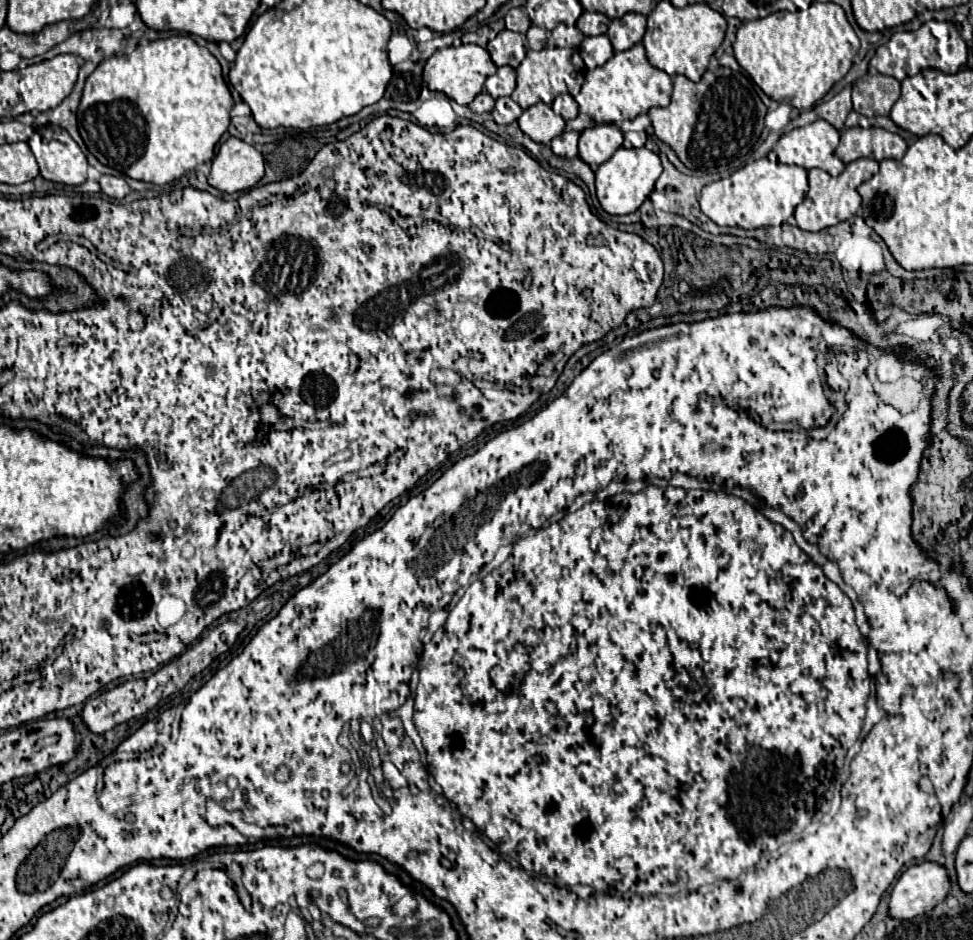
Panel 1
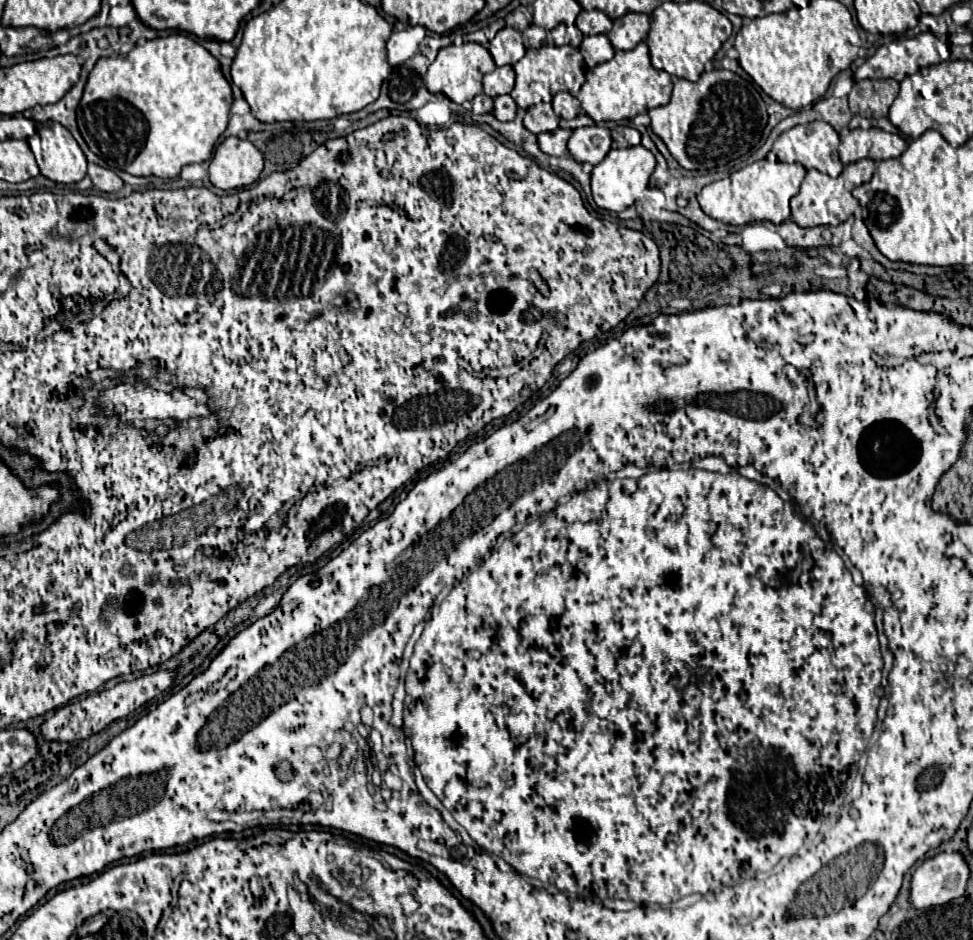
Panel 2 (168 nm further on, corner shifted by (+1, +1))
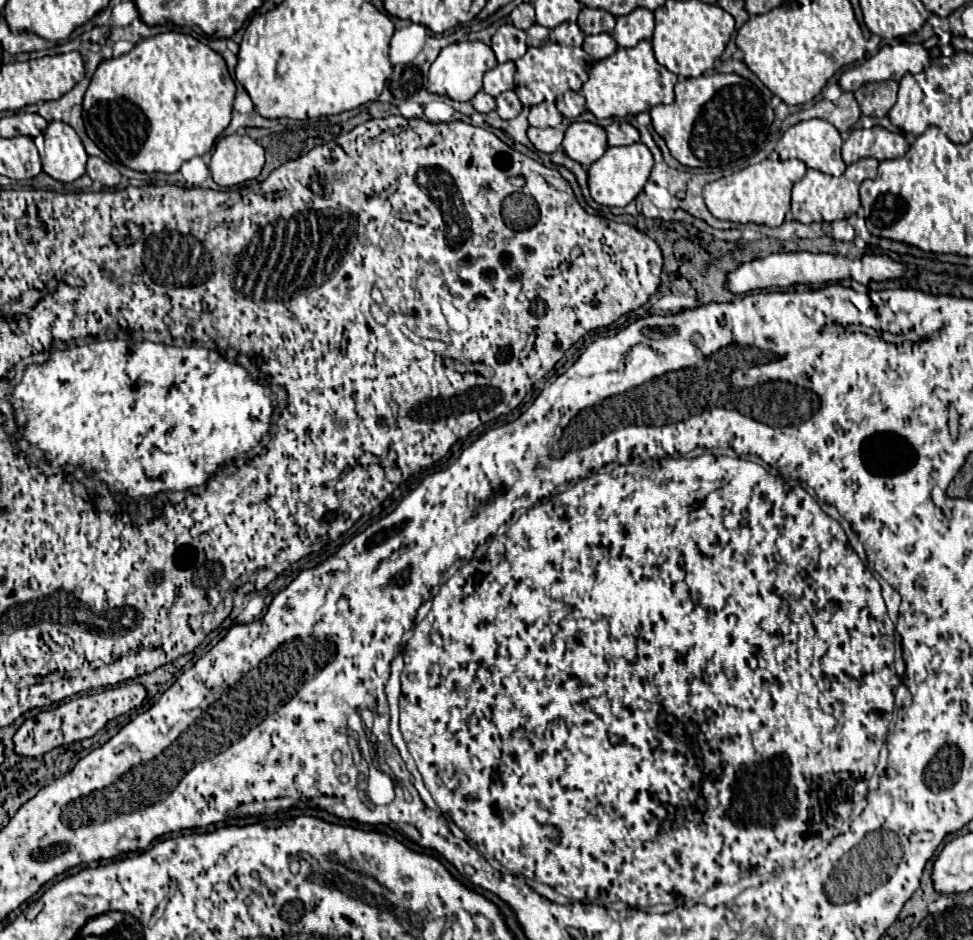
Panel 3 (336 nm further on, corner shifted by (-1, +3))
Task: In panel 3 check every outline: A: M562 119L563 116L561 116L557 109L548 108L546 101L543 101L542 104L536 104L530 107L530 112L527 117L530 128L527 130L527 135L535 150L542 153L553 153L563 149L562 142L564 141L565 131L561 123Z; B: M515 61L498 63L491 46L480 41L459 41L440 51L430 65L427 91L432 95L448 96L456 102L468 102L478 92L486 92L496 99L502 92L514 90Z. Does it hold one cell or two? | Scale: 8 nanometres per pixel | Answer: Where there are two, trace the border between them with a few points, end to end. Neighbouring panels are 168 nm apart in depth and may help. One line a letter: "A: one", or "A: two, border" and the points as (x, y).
A: two, border (530, 127), (552, 126), (563, 128)
B: two, border (498, 63), (482, 77), (483, 90)

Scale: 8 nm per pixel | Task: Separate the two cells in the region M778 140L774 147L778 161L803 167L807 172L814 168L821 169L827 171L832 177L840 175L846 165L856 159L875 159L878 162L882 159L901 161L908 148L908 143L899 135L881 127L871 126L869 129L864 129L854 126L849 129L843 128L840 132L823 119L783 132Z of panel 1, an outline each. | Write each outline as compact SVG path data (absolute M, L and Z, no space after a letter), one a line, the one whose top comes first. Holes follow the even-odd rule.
M817 119L804 127L793 128L791 131L781 133L778 140L774 151L781 163L803 167L807 172L814 168L821 169L827 171L832 177L840 175L845 170L845 164L836 154L841 132L837 131L828 121Z
M854 126L841 130L841 140L836 154L845 166L856 159L893 159L901 161L908 148L908 143L899 135L881 127L863 128Z

